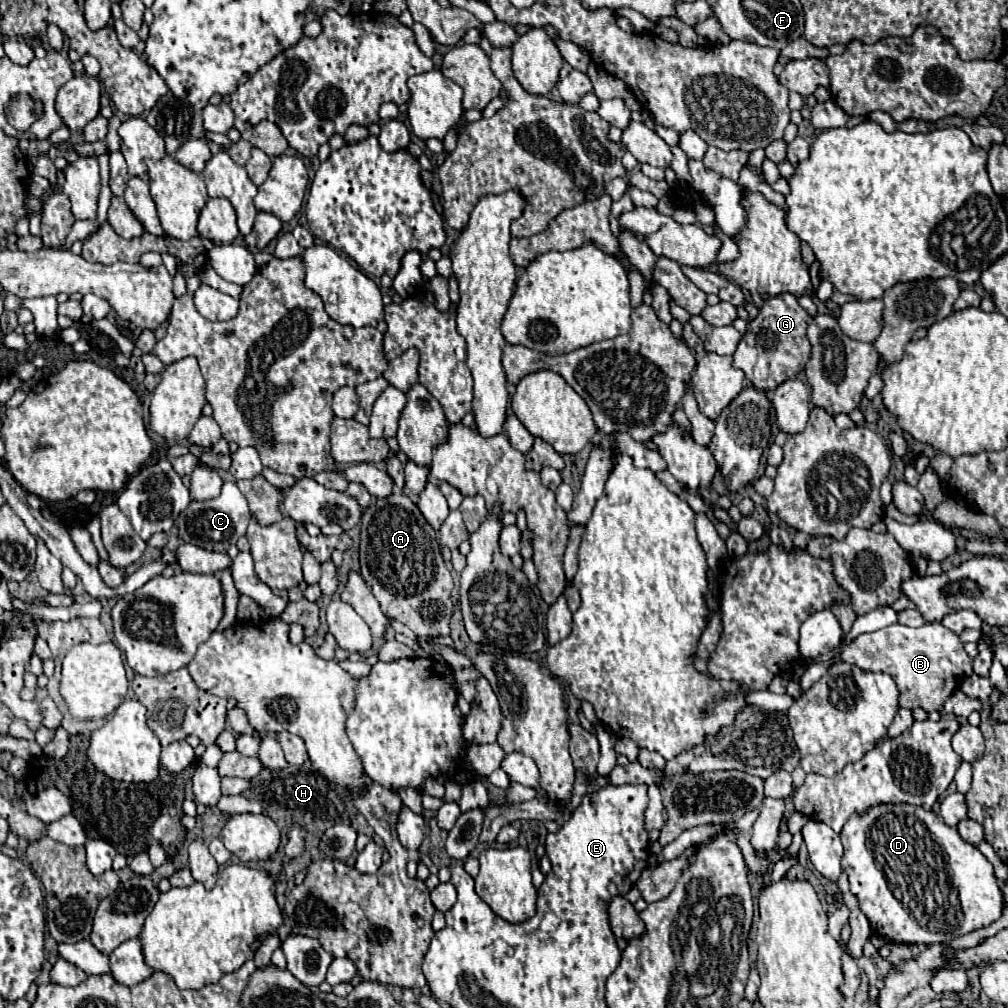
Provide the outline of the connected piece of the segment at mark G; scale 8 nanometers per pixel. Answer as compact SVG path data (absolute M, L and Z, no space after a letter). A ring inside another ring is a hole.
M783 293L767 299L757 319L747 323L747 333L733 355L735 367L745 373L753 387L763 391L773 391L783 381L793 379L805 369L805 363L811 357L811 343L807 339L807 327L811 321L813 315L799 307L795 295Z

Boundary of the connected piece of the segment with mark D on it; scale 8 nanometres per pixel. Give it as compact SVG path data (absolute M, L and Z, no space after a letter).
M875 805L867 813L853 813L841 829L845 847L843 871L849 879L849 889L859 901L859 909L869 919L873 933L889 943L947 943L959 935L991 925L1001 917L1003 895L993 875L991 863L983 853L963 841L959 831L947 827L939 815L917 805Z

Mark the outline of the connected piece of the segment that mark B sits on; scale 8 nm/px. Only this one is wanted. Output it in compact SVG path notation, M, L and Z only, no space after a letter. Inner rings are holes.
M941 621L925 623L919 629L895 623L895 625L889 625L889 627L873 631L873 633L863 633L841 651L841 659L845 663L861 667L863 671L883 671L883 673L891 675L899 689L899 707L907 707L907 709L921 707L925 711L935 711L935 709L941 711L943 701L961 685L963 677L973 673L973 659L965 653L959 635L951 633L951 629L941 625Z

